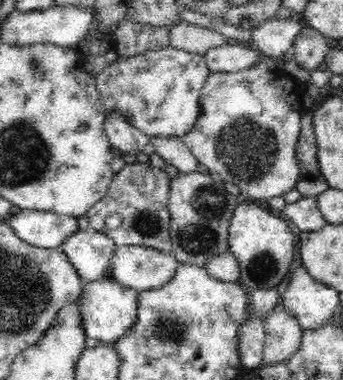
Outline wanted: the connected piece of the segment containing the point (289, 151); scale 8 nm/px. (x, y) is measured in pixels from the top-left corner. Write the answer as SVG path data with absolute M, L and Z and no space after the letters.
M262 59L259 63L248 68L243 68L238 72L213 72L208 76L202 87L200 114L198 114L194 126L183 136L184 142L188 145L192 153L194 153L199 164L206 166L210 174L220 174L223 182L232 182L232 184L236 184L236 186L240 188L243 197L250 199L262 198L266 200L274 198L274 196L281 196L284 192L288 192L295 188L296 181L299 179L300 164L299 160L296 158L295 150L297 147L299 130L301 129L301 118L305 111L301 102L302 91L303 89L298 84L296 78L287 71L271 65L270 61L267 61L267 59Z

